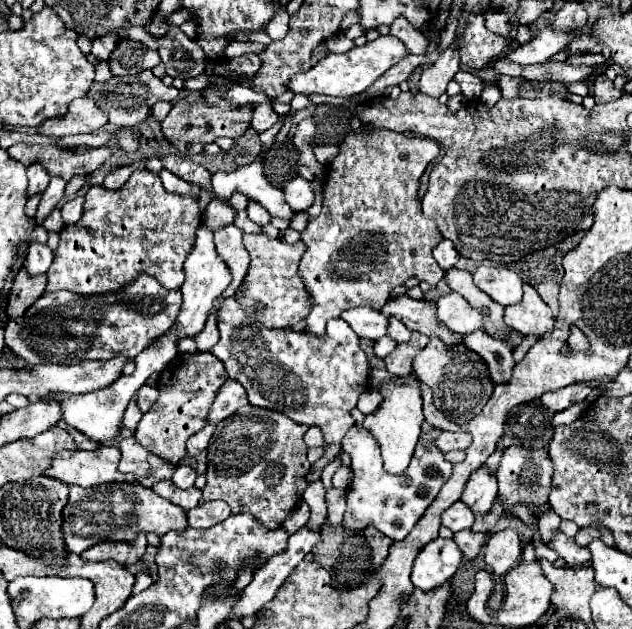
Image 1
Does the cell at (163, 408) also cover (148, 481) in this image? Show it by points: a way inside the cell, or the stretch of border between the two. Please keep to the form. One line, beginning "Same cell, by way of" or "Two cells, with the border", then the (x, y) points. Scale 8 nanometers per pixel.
Two cells, with the border (134, 436), (135, 440), (143, 448), (156, 454), (160, 459), (177, 465)

